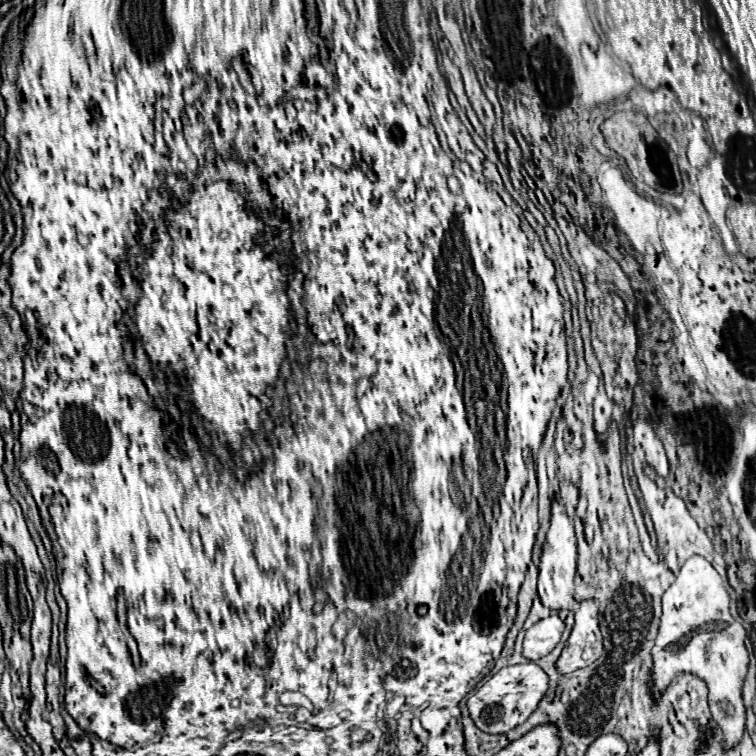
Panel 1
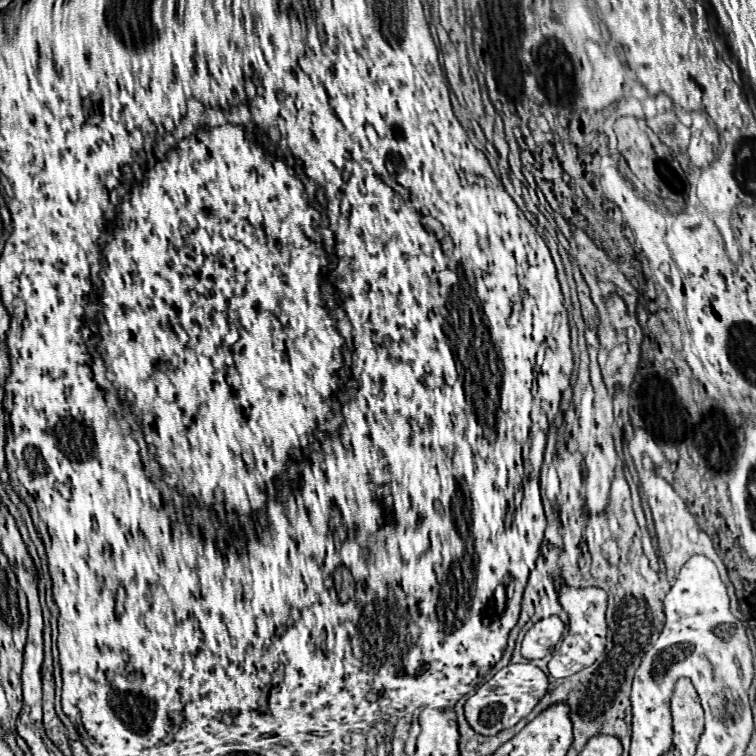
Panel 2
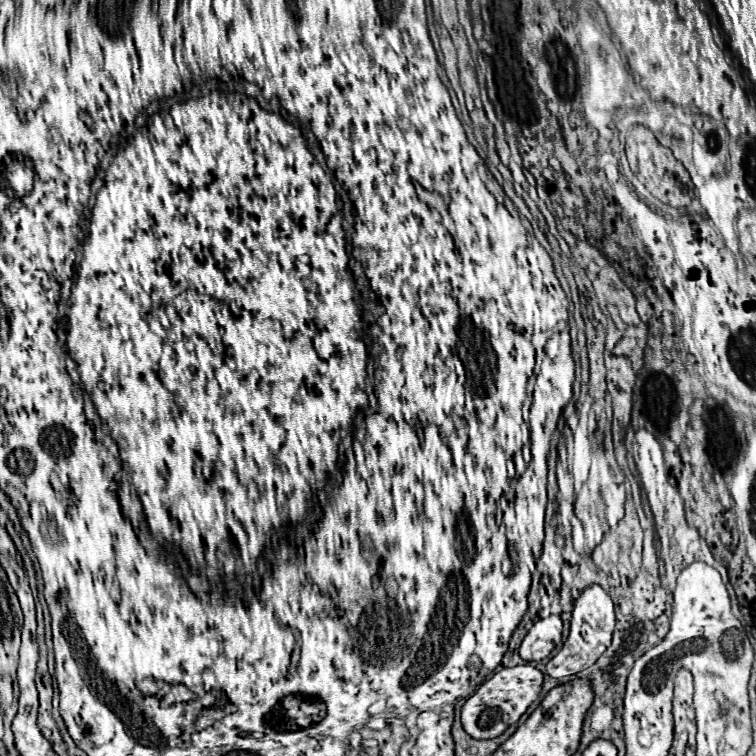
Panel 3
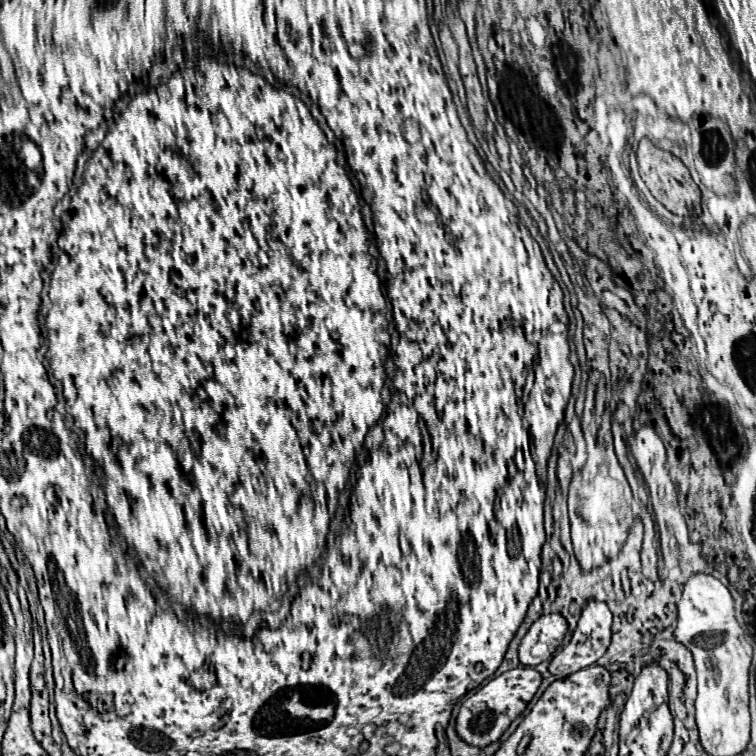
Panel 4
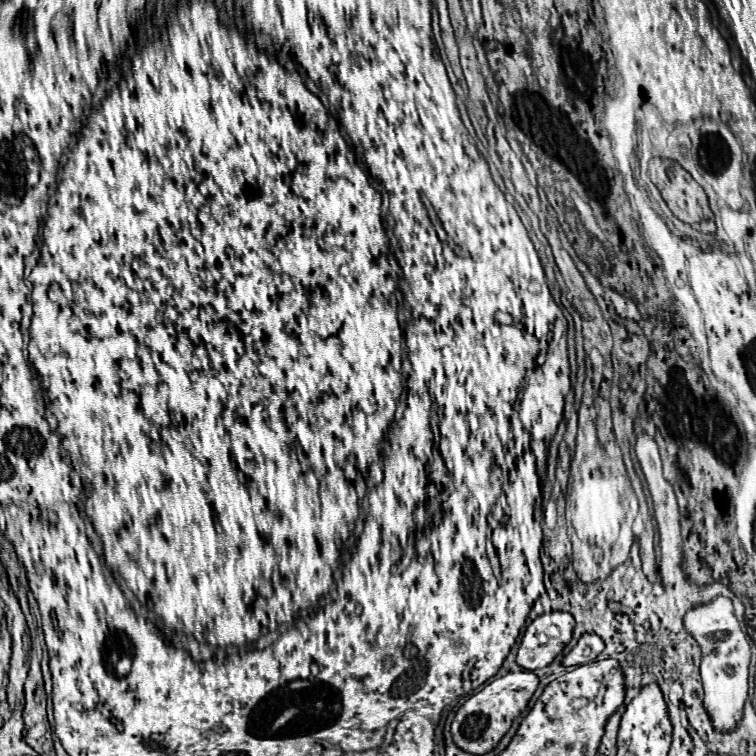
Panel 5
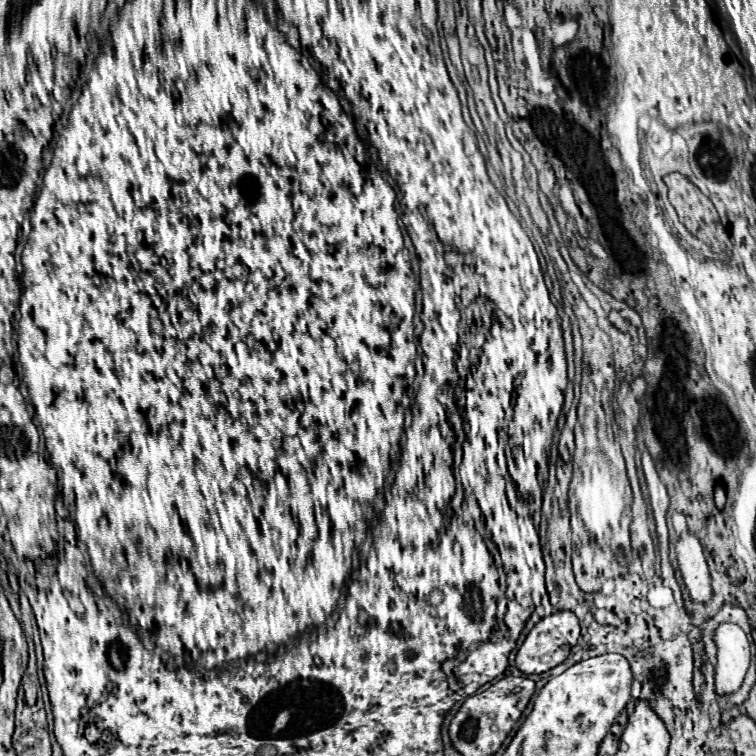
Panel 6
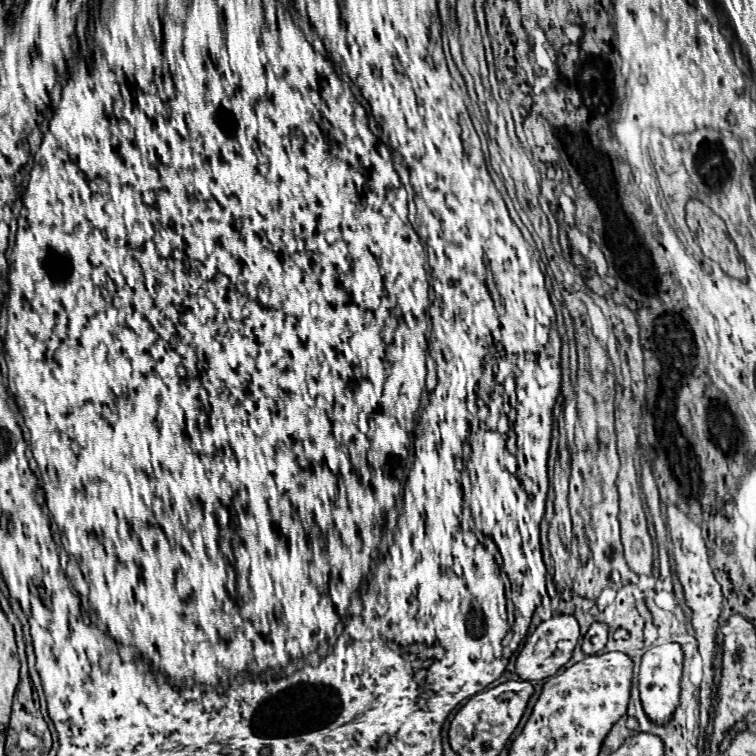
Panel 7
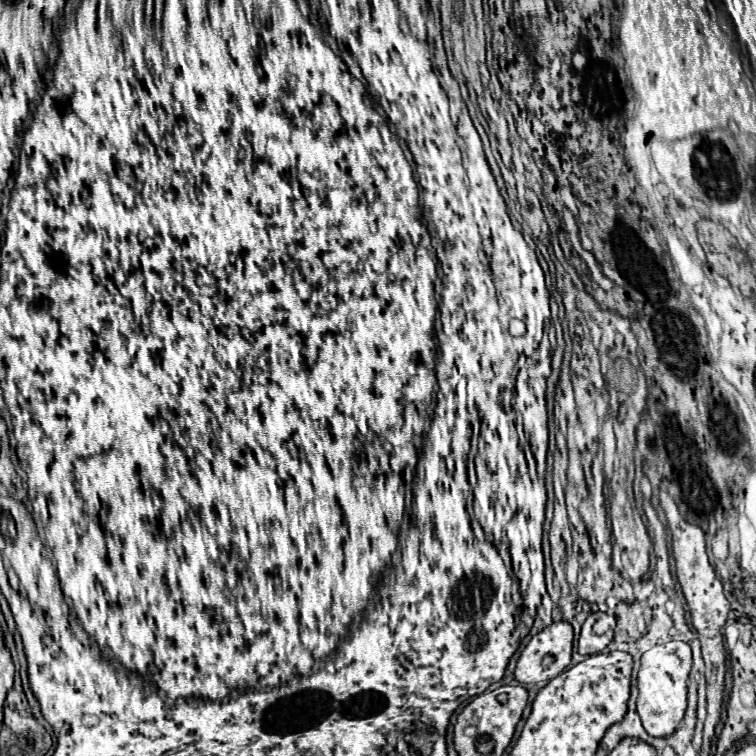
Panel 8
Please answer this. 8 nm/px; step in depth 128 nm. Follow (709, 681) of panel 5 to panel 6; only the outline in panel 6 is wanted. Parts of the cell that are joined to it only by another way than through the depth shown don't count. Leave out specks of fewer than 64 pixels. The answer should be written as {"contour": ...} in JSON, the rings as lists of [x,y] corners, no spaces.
{"contour":[[[722,624],[716,630],[714,640],[718,644],[716,692],[736,692],[751,663],[750,642],[736,624]]]}

